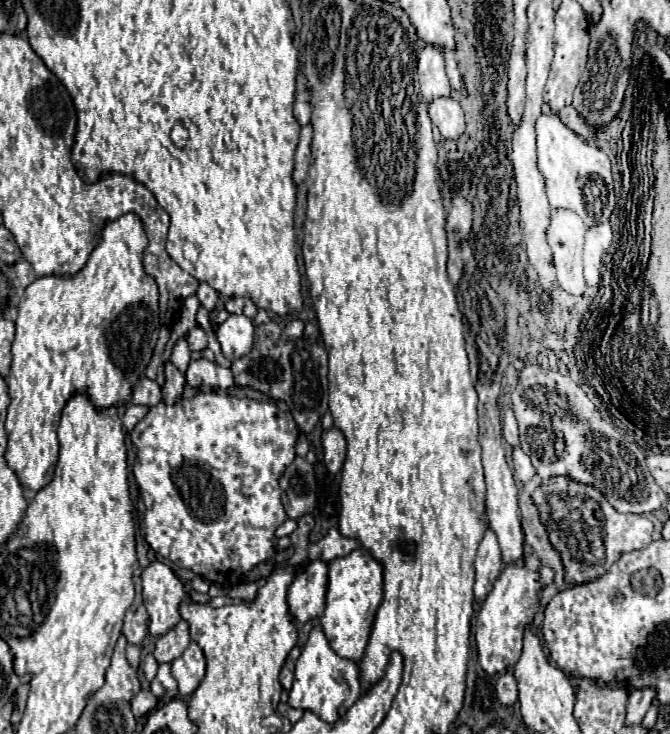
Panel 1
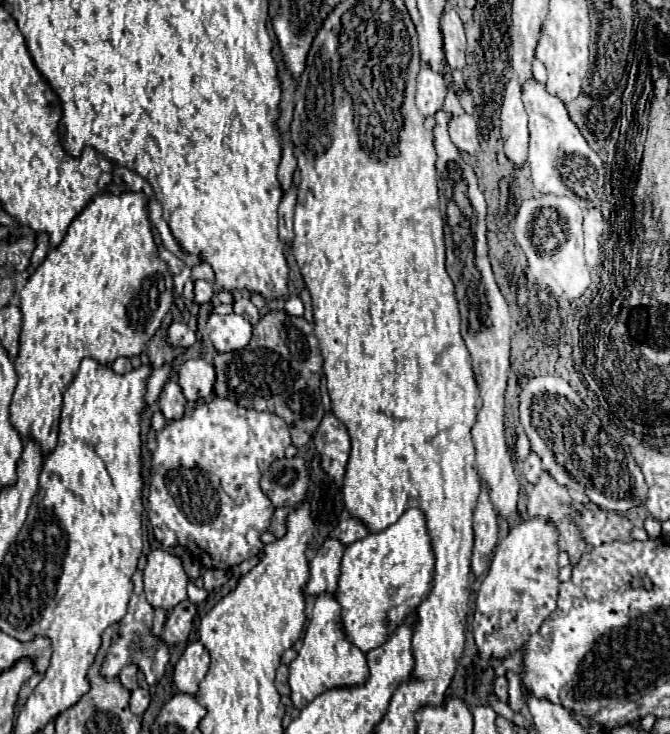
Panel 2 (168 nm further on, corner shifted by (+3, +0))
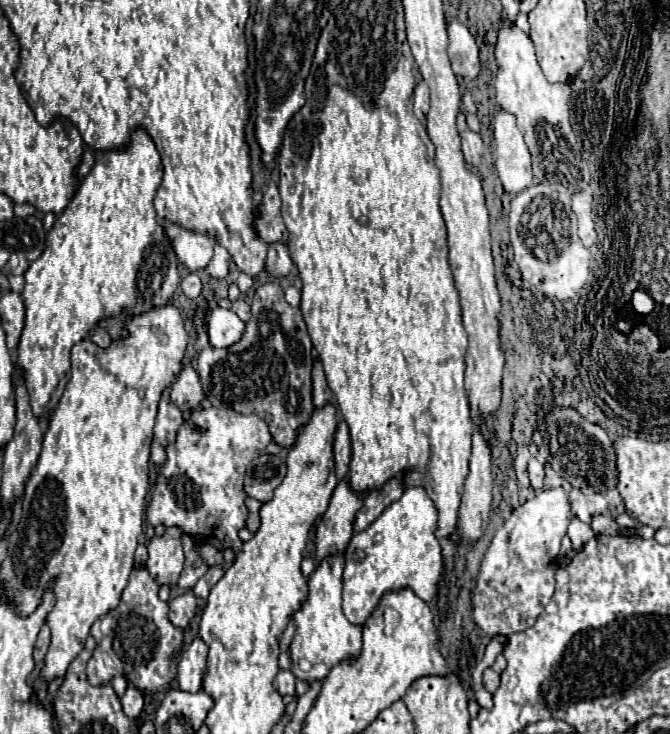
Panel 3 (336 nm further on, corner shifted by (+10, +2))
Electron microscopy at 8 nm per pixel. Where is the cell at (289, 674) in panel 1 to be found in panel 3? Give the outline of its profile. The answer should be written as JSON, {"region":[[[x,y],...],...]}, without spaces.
{"region":[[[278,671],[276,679],[274,679],[276,691],[280,695],[294,695],[294,683],[296,683],[296,677],[292,671]]]}

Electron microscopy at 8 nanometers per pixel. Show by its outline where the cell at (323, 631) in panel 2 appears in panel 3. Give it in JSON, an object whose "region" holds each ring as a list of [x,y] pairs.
{"region":[[[328,557],[316,567],[308,579],[308,599],[300,611],[296,611],[296,635],[290,643],[292,673],[306,683],[322,681],[334,663],[354,661],[362,647],[362,627],[348,623],[342,613],[342,569],[344,557]]]}

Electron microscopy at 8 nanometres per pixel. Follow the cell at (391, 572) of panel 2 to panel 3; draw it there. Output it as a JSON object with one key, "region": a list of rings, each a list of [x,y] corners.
{"region":[[[410,487],[404,491],[404,495],[392,503],[390,507],[384,509],[384,513],[362,533],[356,533],[344,553],[344,575],[342,575],[342,609],[344,615],[350,623],[364,627],[366,621],[372,617],[376,611],[380,599],[390,593],[390,591],[400,591],[400,589],[412,589],[424,603],[434,601],[438,595],[438,579],[442,573],[442,555],[440,555],[440,545],[434,535],[436,529],[436,507],[428,499],[426,491],[422,487]]]}

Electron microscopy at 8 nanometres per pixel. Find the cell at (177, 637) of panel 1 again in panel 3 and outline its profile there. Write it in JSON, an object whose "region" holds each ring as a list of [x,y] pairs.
{"region":[[[186,591],[186,593],[170,599],[168,601],[168,607],[170,607],[170,611],[168,611],[170,623],[174,627],[178,627],[178,629],[184,629],[188,625],[188,621],[192,619],[192,615],[196,613],[198,603],[196,603],[194,593],[192,591]]]}

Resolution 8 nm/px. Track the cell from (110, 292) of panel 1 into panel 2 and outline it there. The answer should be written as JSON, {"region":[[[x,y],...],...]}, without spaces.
{"region":[[[103,191],[103,193],[97,193],[89,201],[89,205],[71,221],[71,225],[69,225],[63,241],[55,249],[51,249],[47,253],[47,257],[43,259],[43,263],[39,263],[39,267],[33,271],[33,275],[27,281],[27,285],[19,293],[19,297],[21,297],[21,305],[19,307],[21,307],[21,313],[23,313],[23,329],[21,329],[19,355],[15,359],[15,371],[17,371],[19,381],[17,381],[17,387],[15,387],[15,393],[13,393],[13,401],[11,401],[11,423],[19,431],[19,435],[21,435],[23,441],[35,439],[43,447],[43,453],[51,453],[55,449],[55,445],[57,445],[57,431],[59,431],[59,415],[61,415],[63,393],[67,391],[69,383],[73,381],[73,377],[75,377],[75,373],[79,369],[81,359],[93,357],[99,363],[107,365],[107,363],[111,363],[119,355],[125,355],[125,357],[141,355],[145,351],[147,341],[155,335],[155,331],[159,329],[163,317],[169,313],[169,309],[173,305],[173,275],[169,271],[169,265],[159,259],[157,243],[155,243],[153,233],[151,233],[151,221],[149,221],[149,209],[147,209],[147,205],[149,205],[147,195],[145,193],[137,193],[137,191],[123,191],[123,193]]]}

